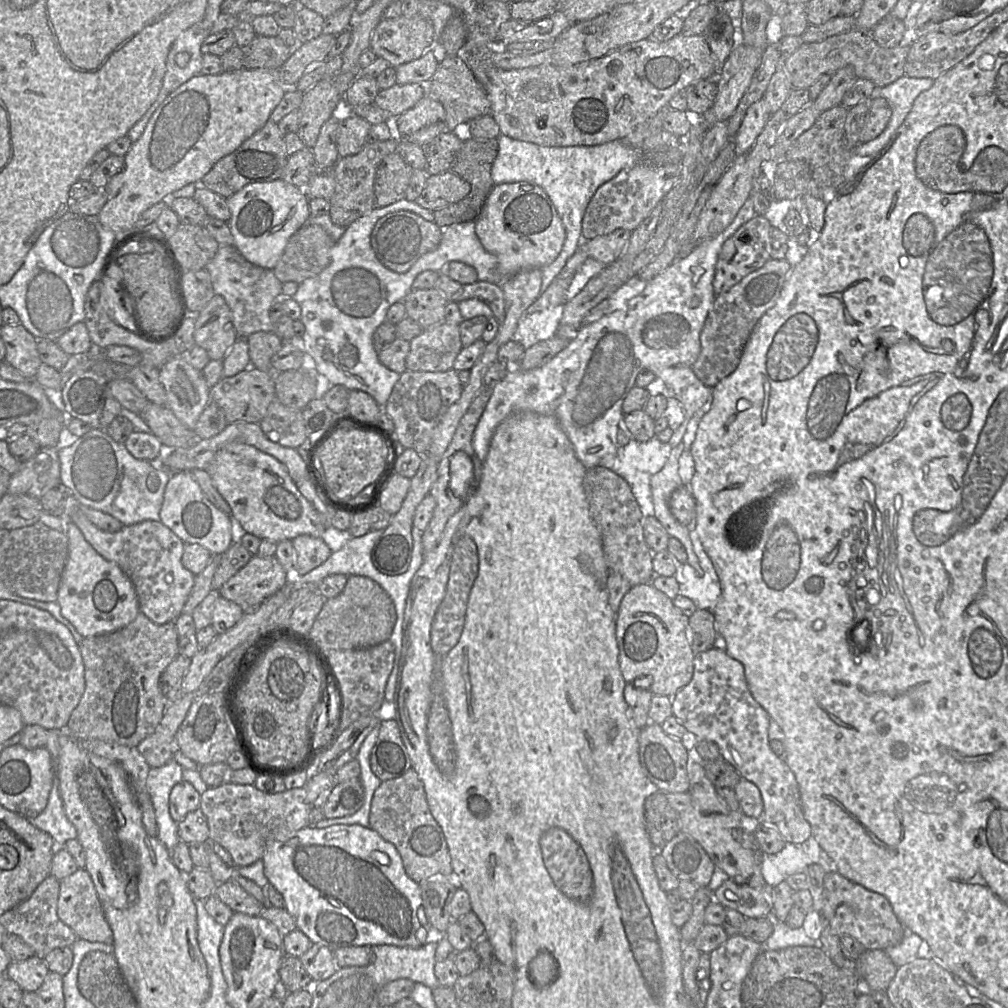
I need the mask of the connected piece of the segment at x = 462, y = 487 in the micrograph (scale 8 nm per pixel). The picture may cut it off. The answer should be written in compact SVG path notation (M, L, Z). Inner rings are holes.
M458 450L449 458L450 491L458 498L466 499L475 489L473 462L469 454Z

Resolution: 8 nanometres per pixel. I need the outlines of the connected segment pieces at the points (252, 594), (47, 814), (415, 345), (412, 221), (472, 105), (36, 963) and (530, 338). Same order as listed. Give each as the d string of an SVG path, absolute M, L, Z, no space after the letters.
M256 554L222 585L219 593L251 612L287 584L287 571L275 556Z
M56 780L45 809L38 816L29 820L35 827L51 835L57 846L63 847L68 840L77 838L77 830L65 813Z
M443 322L425 329L410 341L406 368L427 372L449 370L462 348L459 326Z
M406 210L391 212L375 224L370 243L379 262L396 273L407 272L424 254L435 250L441 241L441 227Z
M459 55L446 56L441 60L426 86L427 94L438 100L445 109L445 124L448 131L455 131L458 125L468 125L477 117L491 114L491 104L485 89Z
M36 956L24 961L12 961L5 977L15 981L24 992L36 992L49 973L46 962Z
M564 303L546 310L527 313L518 322L513 339L522 344L524 349L547 340L556 334L564 311Z

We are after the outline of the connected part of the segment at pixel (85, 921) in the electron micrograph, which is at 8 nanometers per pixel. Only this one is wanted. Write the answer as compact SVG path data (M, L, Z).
M78 869L60 881L57 914L70 927L78 939L113 945L114 934L106 920L92 877L86 869Z

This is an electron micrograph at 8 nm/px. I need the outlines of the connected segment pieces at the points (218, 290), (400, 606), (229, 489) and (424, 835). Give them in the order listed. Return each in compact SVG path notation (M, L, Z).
M220 245L205 269L211 276L215 294L222 296L231 310L239 338L246 338L258 331L274 331L270 310L276 299L284 294L283 283L275 276L273 269L249 262L236 247L230 245Z
M427 453L419 454L422 457L421 464L416 474L410 479L408 493L399 511L392 516L390 524L385 529L370 531L363 536L351 538L340 550L332 552L321 565L296 577L296 580L301 584L318 584L326 576L332 574L343 574L347 577L351 575L368 577L378 583L391 597L397 615L389 639L395 649L395 660L393 670L386 683L383 703L389 701L396 703L397 701L395 691L402 650L404 611L411 592L412 578L421 567L425 556L421 541L422 532L413 526L414 513L418 504L430 492L437 479L438 463Z
M229 443L221 448L206 468L214 486L231 508L235 529L273 542L307 534L321 538L325 517L300 493L287 468L275 457L254 446Z
M413 769L397 778L381 782L374 791L369 828L395 846L407 876L416 883L419 884L430 877L453 877L444 834L429 810L423 783Z

